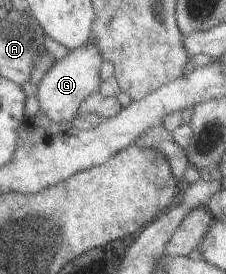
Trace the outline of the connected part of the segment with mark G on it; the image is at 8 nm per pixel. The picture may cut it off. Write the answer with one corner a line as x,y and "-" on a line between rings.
89,43
80,48
68,50
62,59
54,61
45,75
36,83
34,96
38,102
38,112
45,115
53,123
69,122
76,114
81,101
98,89
101,62
97,49

